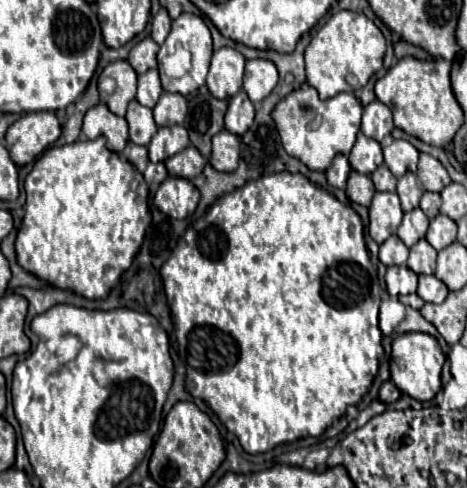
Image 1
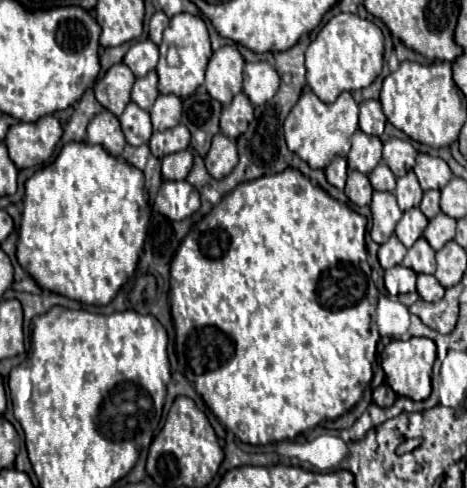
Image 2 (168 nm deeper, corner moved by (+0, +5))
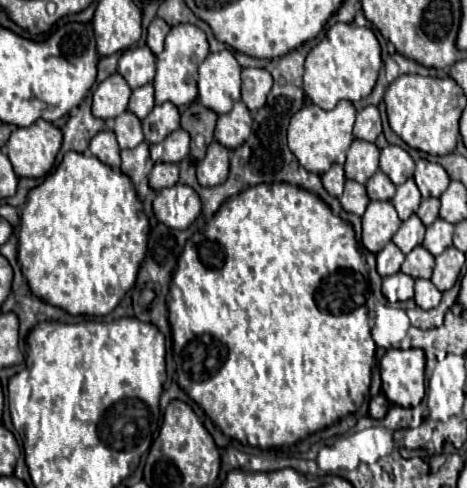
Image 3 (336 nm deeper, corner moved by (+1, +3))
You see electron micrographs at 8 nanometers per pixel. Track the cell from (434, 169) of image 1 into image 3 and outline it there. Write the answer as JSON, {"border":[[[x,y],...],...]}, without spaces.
{"border":[[[426,158],[416,162],[414,180],[418,184],[418,190],[420,190],[422,198],[440,196],[450,184],[450,176],[446,174],[446,170],[438,162],[430,162]]]}

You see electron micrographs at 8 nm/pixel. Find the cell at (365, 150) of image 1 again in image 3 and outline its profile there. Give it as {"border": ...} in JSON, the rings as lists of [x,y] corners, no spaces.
{"border":[[[354,140],[344,164],[346,178],[364,184],[378,170],[378,156],[380,156],[380,150],[376,148],[376,144]]]}

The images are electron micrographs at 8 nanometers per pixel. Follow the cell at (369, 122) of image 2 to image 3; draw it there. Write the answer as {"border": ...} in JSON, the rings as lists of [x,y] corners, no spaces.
{"border":[[[366,106],[356,114],[356,124],[354,124],[354,136],[366,142],[374,142],[382,134],[382,124],[380,124],[380,112],[376,106]]]}

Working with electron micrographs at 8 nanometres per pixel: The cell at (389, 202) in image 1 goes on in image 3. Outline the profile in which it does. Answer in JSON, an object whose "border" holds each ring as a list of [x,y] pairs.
{"border":[[[374,200],[362,216],[362,244],[370,252],[380,252],[400,228],[400,218],[390,200]]]}

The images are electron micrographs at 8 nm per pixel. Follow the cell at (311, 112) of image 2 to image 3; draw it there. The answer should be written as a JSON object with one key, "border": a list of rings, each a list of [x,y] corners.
{"border":[[[342,100],[334,110],[322,110],[320,106],[306,102],[300,112],[296,112],[288,124],[288,148],[298,158],[298,162],[308,170],[322,174],[334,162],[344,164],[346,152],[354,140],[352,126],[356,118],[356,108],[352,102]]]}

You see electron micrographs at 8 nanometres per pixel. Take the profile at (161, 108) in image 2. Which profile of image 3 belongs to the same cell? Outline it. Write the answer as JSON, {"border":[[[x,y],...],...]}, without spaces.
{"border":[[[164,102],[160,106],[154,106],[154,110],[142,120],[144,136],[148,144],[162,142],[170,132],[180,128],[180,114],[178,108],[172,102]]]}

